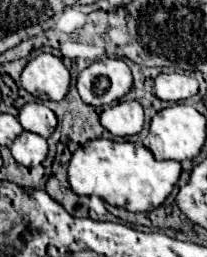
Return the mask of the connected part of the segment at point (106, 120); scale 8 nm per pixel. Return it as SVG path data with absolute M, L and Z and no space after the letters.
M125 100L107 106L101 112L101 124L113 136L133 136L143 128L143 108L137 100Z

